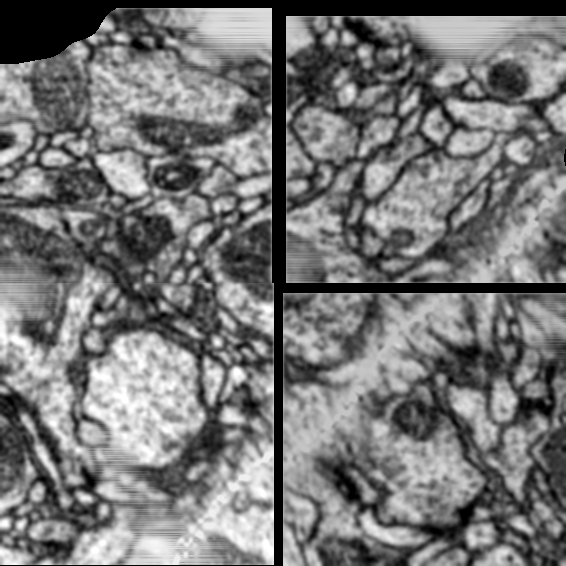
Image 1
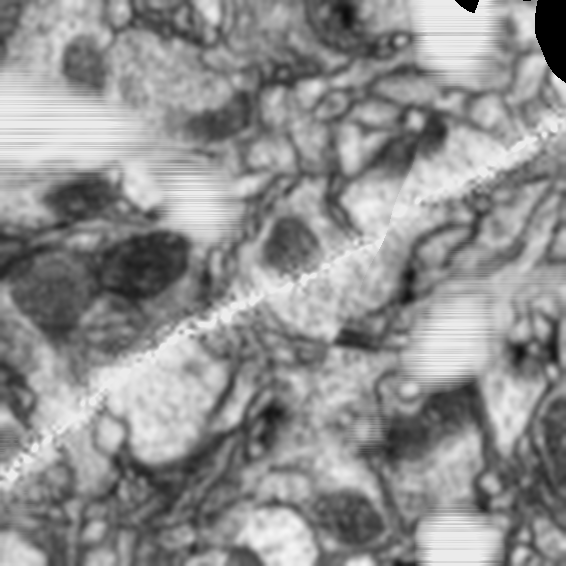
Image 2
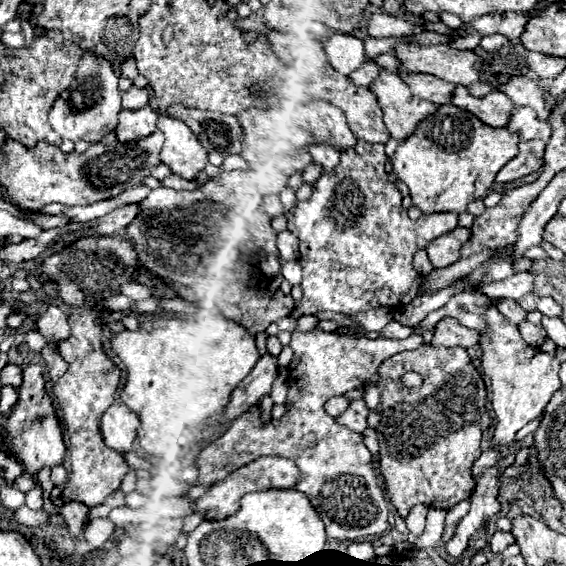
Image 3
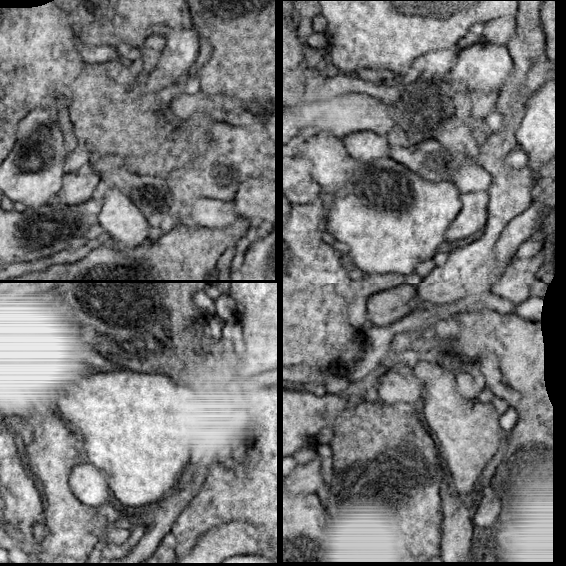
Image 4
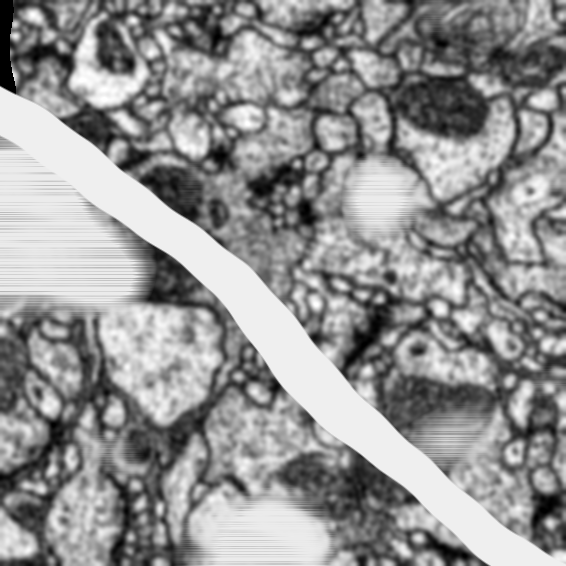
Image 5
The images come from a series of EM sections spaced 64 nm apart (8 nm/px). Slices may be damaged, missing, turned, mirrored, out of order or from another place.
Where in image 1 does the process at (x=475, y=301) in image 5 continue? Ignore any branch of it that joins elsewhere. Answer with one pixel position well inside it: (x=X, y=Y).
(x=402, y=371)

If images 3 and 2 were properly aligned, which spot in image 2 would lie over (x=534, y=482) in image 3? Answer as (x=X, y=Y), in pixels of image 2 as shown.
(x=550, y=493)

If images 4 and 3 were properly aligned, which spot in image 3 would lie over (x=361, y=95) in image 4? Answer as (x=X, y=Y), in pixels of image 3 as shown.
(x=429, y=41)

